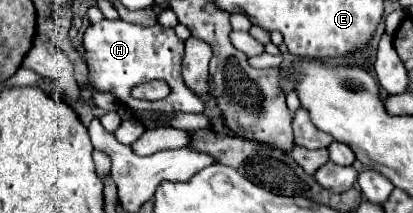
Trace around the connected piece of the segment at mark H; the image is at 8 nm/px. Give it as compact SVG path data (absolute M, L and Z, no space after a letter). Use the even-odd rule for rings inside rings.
M102 19L98 23L90 23L84 33L84 51L88 63L90 85L98 91L114 93L120 103L130 109L150 109L150 111L184 111L184 113L202 113L204 101L196 97L192 89L184 87L182 79L182 57L184 57L184 41L174 33L174 29L162 27L160 23L152 27L134 25L122 19ZM164 79L170 85L170 95L162 101L144 101L134 99L132 87L138 83Z

